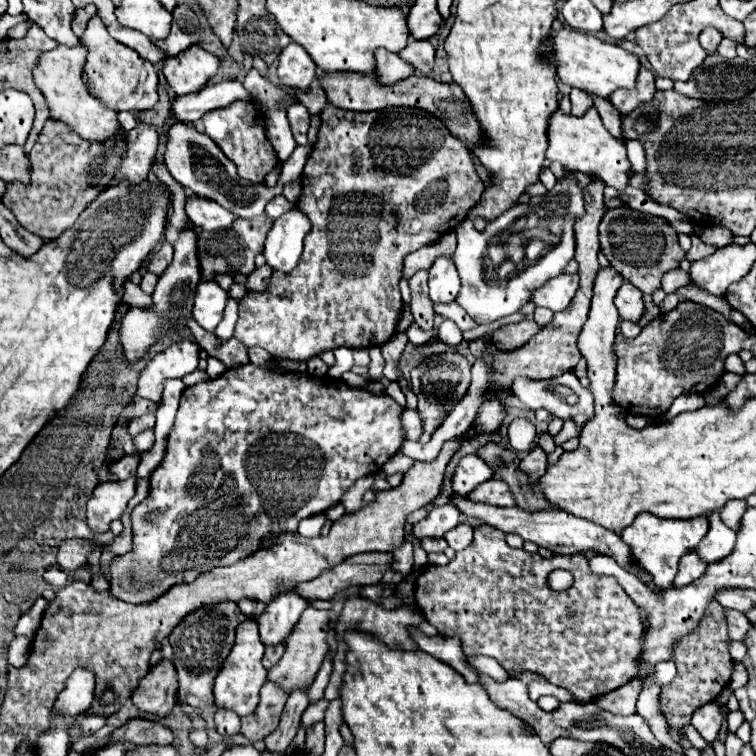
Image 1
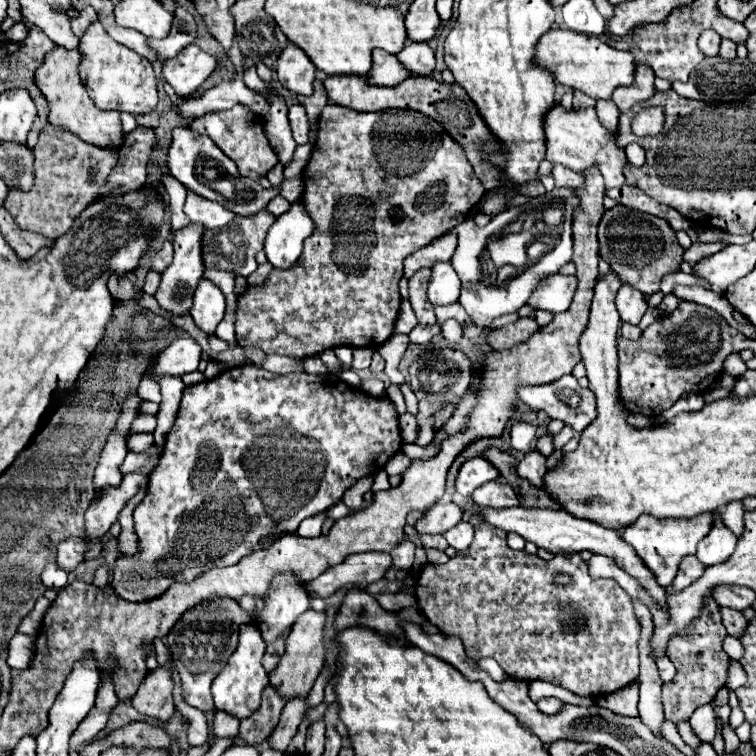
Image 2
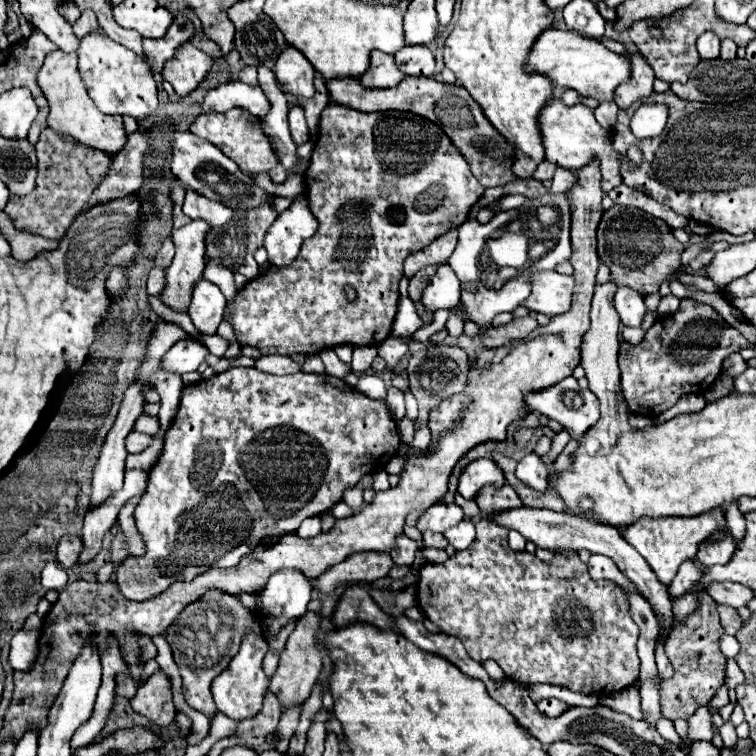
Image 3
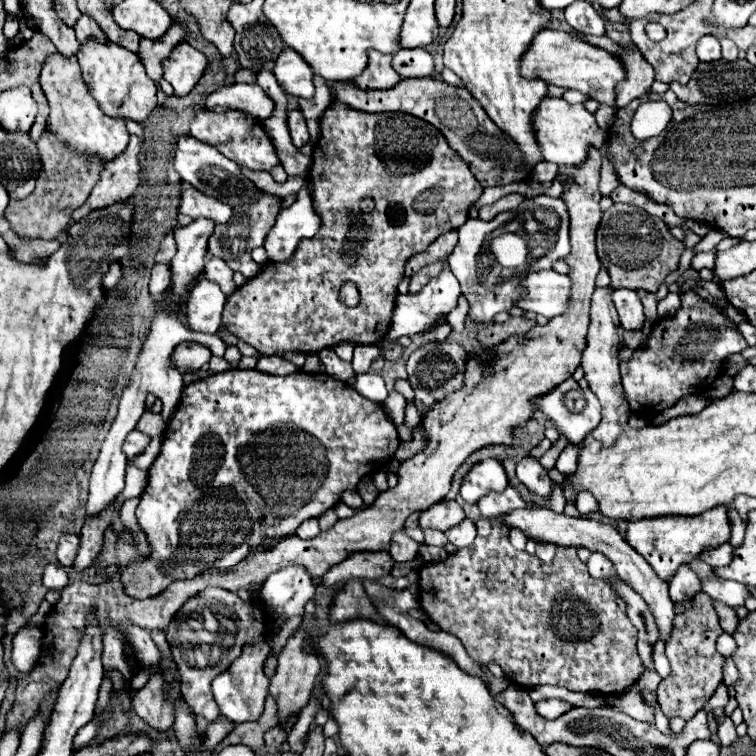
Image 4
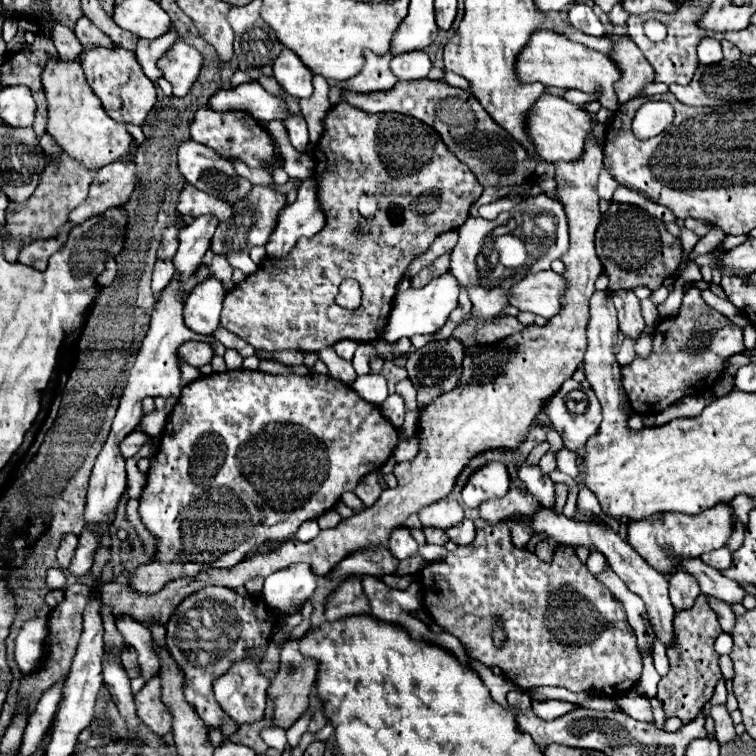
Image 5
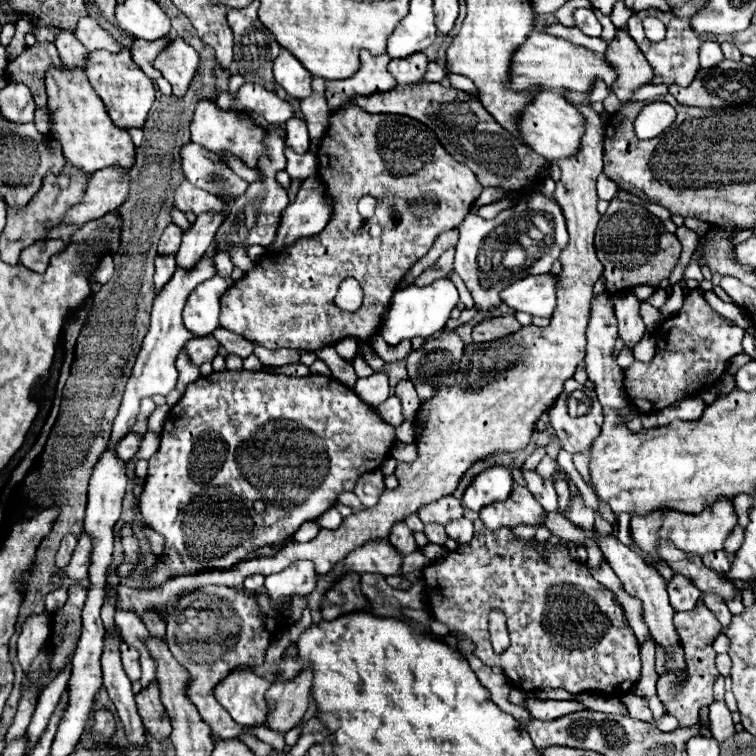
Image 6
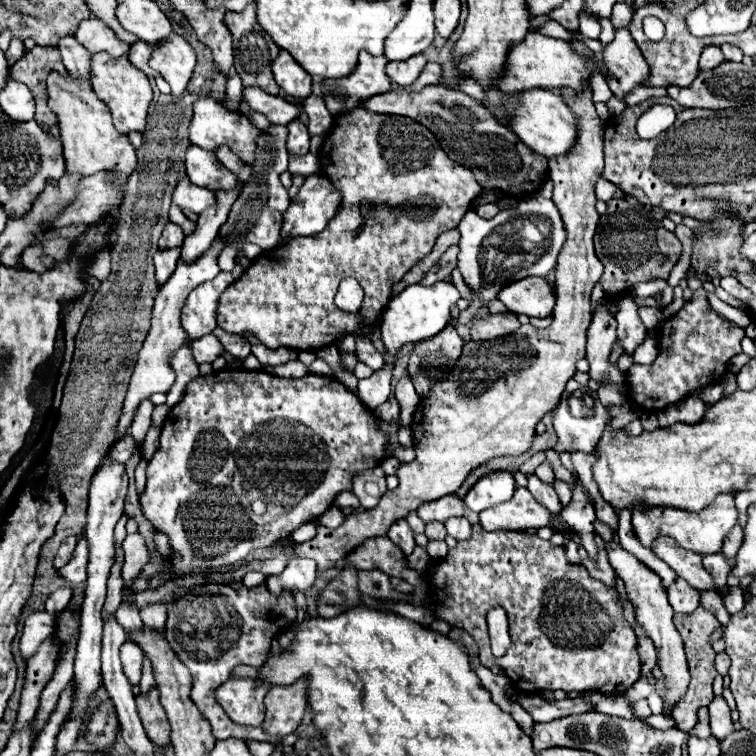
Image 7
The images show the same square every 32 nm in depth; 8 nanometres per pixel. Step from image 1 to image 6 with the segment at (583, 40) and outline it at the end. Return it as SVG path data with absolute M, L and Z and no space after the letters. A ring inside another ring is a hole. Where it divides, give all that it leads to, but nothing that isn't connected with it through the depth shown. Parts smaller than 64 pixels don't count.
M532 32L528 40L516 48L512 54L512 64L510 64L510 84L514 92L520 92L524 88L532 86L542 86L542 88L564 88L564 90L578 90L578 92L590 92L592 84L596 78L602 78L606 82L609 90L608 98L604 100L604 106L610 114L620 112L623 103L621 103L611 89L612 82L616 80L614 70L606 64L604 58L594 54L592 50L584 46L576 46L564 38L556 38L544 32Z

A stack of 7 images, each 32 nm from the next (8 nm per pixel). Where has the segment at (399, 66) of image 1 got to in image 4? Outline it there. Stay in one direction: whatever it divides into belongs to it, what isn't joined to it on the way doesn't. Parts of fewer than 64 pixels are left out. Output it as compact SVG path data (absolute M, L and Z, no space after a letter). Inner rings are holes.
M368 52L368 64L360 76L354 78L354 84L360 90L388 90L398 84L400 76L392 72L392 54Z

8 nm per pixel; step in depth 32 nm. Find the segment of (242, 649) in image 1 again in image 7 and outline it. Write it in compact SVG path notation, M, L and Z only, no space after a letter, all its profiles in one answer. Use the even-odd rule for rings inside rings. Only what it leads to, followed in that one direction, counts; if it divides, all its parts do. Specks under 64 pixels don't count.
M230 678L216 690L216 700L232 722L260 726L264 720L264 696L268 690L268 684L258 686L258 682L250 678Z

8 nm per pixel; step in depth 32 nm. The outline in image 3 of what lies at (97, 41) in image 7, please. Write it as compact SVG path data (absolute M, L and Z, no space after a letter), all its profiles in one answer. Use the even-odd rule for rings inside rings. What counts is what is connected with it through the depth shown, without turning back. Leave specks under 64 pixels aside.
M84 10L82 12L82 16L74 22L74 34L82 40L86 34L90 34L92 30L96 30L98 28L98 24L96 24L96 16L92 14L92 12L88 12L88 10Z

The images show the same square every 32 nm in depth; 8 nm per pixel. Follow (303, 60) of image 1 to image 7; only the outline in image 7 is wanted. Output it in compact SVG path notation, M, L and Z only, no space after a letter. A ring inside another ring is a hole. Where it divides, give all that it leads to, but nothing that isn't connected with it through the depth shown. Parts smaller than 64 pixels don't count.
M280 50L278 58L272 62L272 74L274 80L278 82L278 86L292 98L296 100L304 100L310 96L310 88L312 88L312 76L300 66L296 64L296 60Z

